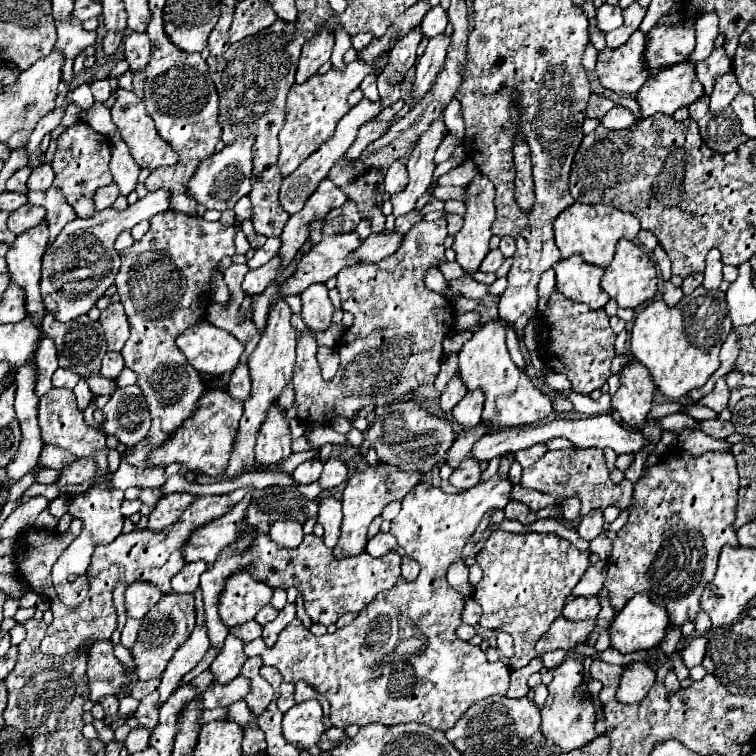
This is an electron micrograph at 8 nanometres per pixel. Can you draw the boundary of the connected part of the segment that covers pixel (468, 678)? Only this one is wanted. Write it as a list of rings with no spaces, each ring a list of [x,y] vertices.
[[[496,474],[488,482],[480,482],[464,492],[448,494],[440,488],[420,482],[416,484],[402,500],[402,510],[392,520],[390,532],[396,536],[398,544],[404,552],[420,564],[420,574],[412,582],[396,584],[390,590],[380,592],[360,614],[352,620],[352,624],[336,630],[334,634],[314,636],[300,618],[294,618],[278,636],[276,644],[264,650],[262,660],[268,666],[280,670],[284,682],[306,682],[314,690],[318,690],[332,706],[332,726],[346,728],[350,724],[402,724],[402,722],[420,722],[430,726],[432,730],[448,730],[452,724],[474,704],[492,694],[506,694],[510,682],[508,666],[498,662],[488,662],[486,654],[480,646],[464,642],[456,636],[456,628],[462,624],[464,600],[462,596],[446,582],[448,568],[462,556],[462,548],[468,538],[478,528],[482,516],[488,510],[504,508],[510,502],[512,486],[508,476]]]

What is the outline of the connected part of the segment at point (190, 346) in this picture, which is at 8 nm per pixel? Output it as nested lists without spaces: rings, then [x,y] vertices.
[[[202,320],[176,340],[178,348],[200,374],[222,376],[236,368],[244,346],[226,330]]]

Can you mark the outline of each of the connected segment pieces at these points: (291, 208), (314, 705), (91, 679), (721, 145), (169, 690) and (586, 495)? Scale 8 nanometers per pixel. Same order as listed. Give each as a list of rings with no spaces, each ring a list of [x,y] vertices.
[[[362,98],[354,108],[350,108],[348,114],[344,114],[336,126],[336,132],[332,134],[332,138],[328,138],[308,160],[304,160],[304,164],[300,164],[300,168],[296,168],[296,172],[292,172],[292,176],[286,176],[282,180],[282,188],[280,188],[280,204],[282,208],[288,212],[288,214],[296,214],[304,204],[306,200],[314,194],[314,190],[318,188],[318,184],[328,176],[330,168],[346,154],[346,150],[352,146],[352,142],[356,140],[358,136],[358,130],[360,126],[368,124],[378,112],[382,110],[382,100],[376,100],[376,102],[370,102],[366,98]]]
[[[308,700],[292,706],[282,718],[282,736],[298,750],[308,750],[318,744],[324,732],[322,706],[318,700]]]
[[[100,640],[88,652],[88,686],[90,700],[98,702],[104,696],[116,694],[126,684],[126,670],[112,654],[112,642]]]
[[[702,96],[700,100],[692,102],[688,110],[690,118],[698,122],[700,136],[710,150],[726,154],[748,140],[740,132],[740,120],[736,120],[736,114],[730,108],[724,112],[710,112],[708,98]]]
[[[200,588],[194,592],[194,596],[196,596],[196,628],[190,634],[190,638],[186,640],[186,644],[176,650],[176,654],[172,656],[172,660],[168,662],[168,666],[164,670],[162,682],[158,686],[158,690],[160,690],[160,704],[164,704],[174,694],[174,690],[178,690],[184,674],[190,672],[202,660],[202,656],[206,654],[206,650],[210,646]]]
[[[568,448],[560,452],[546,452],[536,464],[524,470],[522,474],[522,488],[538,490],[542,494],[558,496],[558,498],[580,498],[582,502],[582,514],[588,514],[590,510],[604,508],[610,504],[620,506],[622,510],[632,498],[630,482],[614,484],[608,478],[608,468],[604,464],[604,454],[600,448]]]

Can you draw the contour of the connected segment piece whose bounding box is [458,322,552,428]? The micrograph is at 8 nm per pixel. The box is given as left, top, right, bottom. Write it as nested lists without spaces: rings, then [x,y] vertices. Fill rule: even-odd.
[[[486,322],[474,336],[464,344],[458,352],[458,374],[468,388],[468,392],[482,390],[484,392],[484,410],[482,424],[496,428],[516,428],[524,424],[536,424],[552,414],[550,396],[540,392],[528,374],[520,370],[508,354],[506,348],[506,332],[498,322]]]

